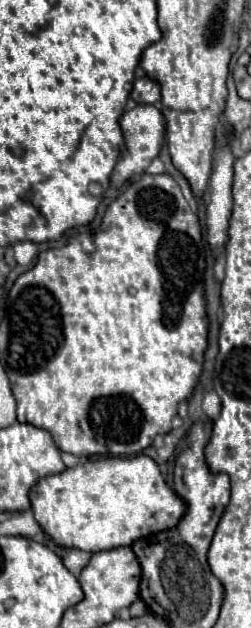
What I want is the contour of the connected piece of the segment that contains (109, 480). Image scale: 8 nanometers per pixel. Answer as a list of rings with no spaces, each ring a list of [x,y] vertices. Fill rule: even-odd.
[[[149,456],[131,458],[101,458],[87,460],[61,474],[51,474],[39,480],[31,490],[31,508],[41,528],[53,538],[57,546],[79,548],[87,552],[101,552],[119,546],[131,546],[135,540],[163,530],[171,530],[185,514],[185,500],[163,480],[159,466]]]

